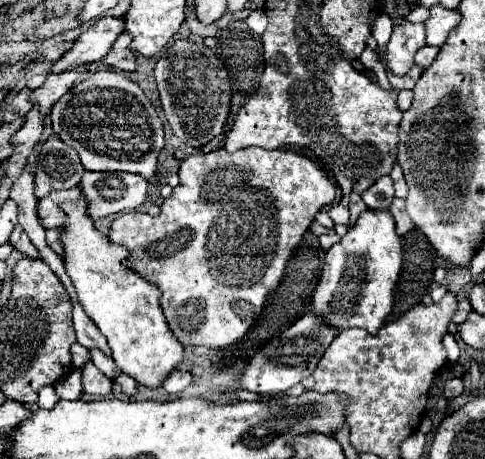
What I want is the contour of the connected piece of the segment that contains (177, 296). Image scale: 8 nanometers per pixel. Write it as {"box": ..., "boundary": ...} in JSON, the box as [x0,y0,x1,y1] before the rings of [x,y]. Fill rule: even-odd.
{"box":[109,146,335,348],"boundary":[[[249,146],[249,148],[243,148],[243,150],[237,150],[235,154],[229,154],[225,152],[223,148],[217,150],[217,152],[209,152],[209,154],[195,154],[195,156],[187,156],[181,166],[179,166],[179,186],[173,188],[173,194],[163,202],[161,206],[161,214],[159,216],[147,216],[143,212],[127,212],[127,214],[121,214],[113,224],[111,224],[111,232],[109,232],[109,240],[115,242],[115,244],[121,244],[125,246],[129,252],[131,252],[131,266],[147,280],[155,282],[163,296],[161,296],[161,304],[163,304],[163,312],[167,316],[167,322],[173,330],[173,334],[177,336],[177,340],[183,344],[183,346],[207,346],[207,348],[227,348],[235,342],[239,342],[247,330],[251,328],[253,320],[259,316],[259,312],[263,310],[265,306],[265,300],[267,300],[267,294],[277,288],[277,282],[281,282],[281,276],[285,272],[285,266],[287,266],[287,260],[291,258],[293,254],[293,248],[301,242],[303,234],[307,232],[309,224],[313,222],[315,214],[331,204],[335,200],[335,184],[327,178],[327,174],[313,162],[309,160],[307,156],[303,154],[297,154],[297,152],[291,152],[291,150],[263,150],[263,148],[257,148],[257,146]],[[255,216],[261,218],[261,224],[255,224]],[[259,228],[267,228],[269,232],[269,238],[267,238],[267,246],[247,246],[249,240],[253,238],[253,234],[257,234]]]}

